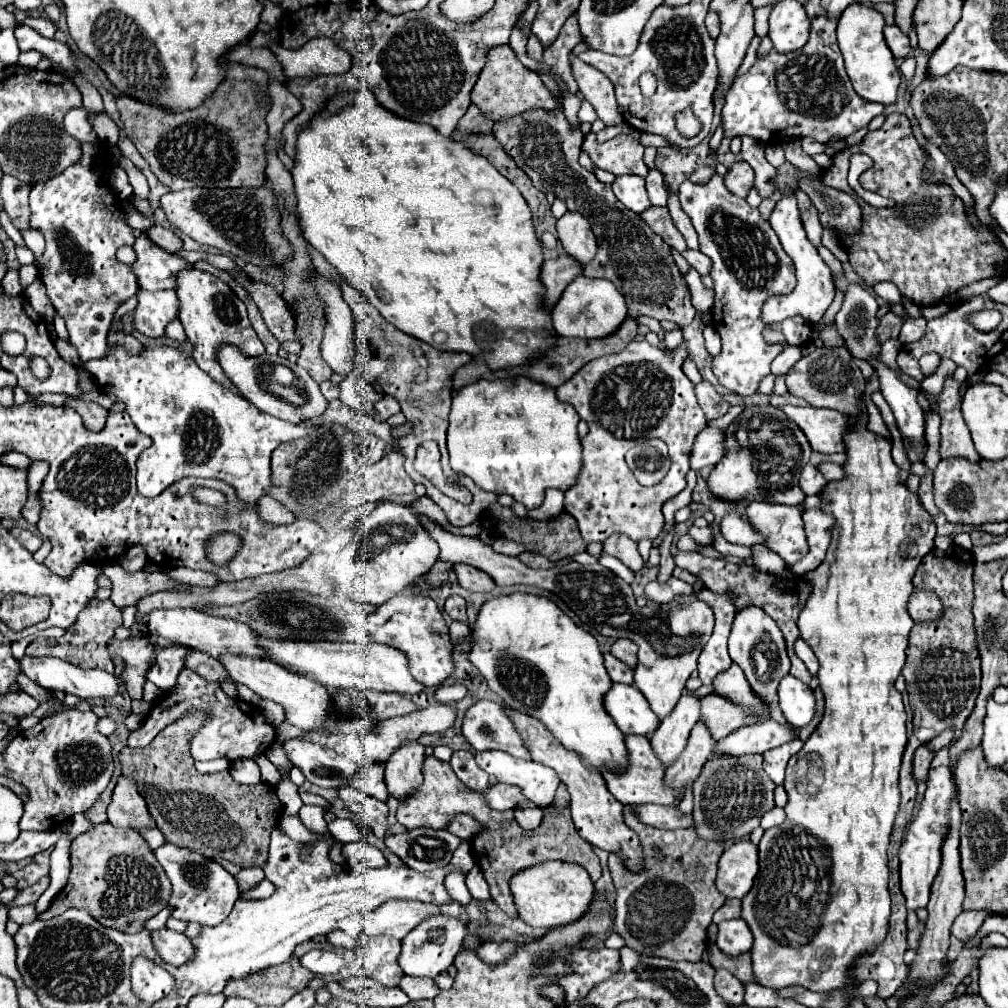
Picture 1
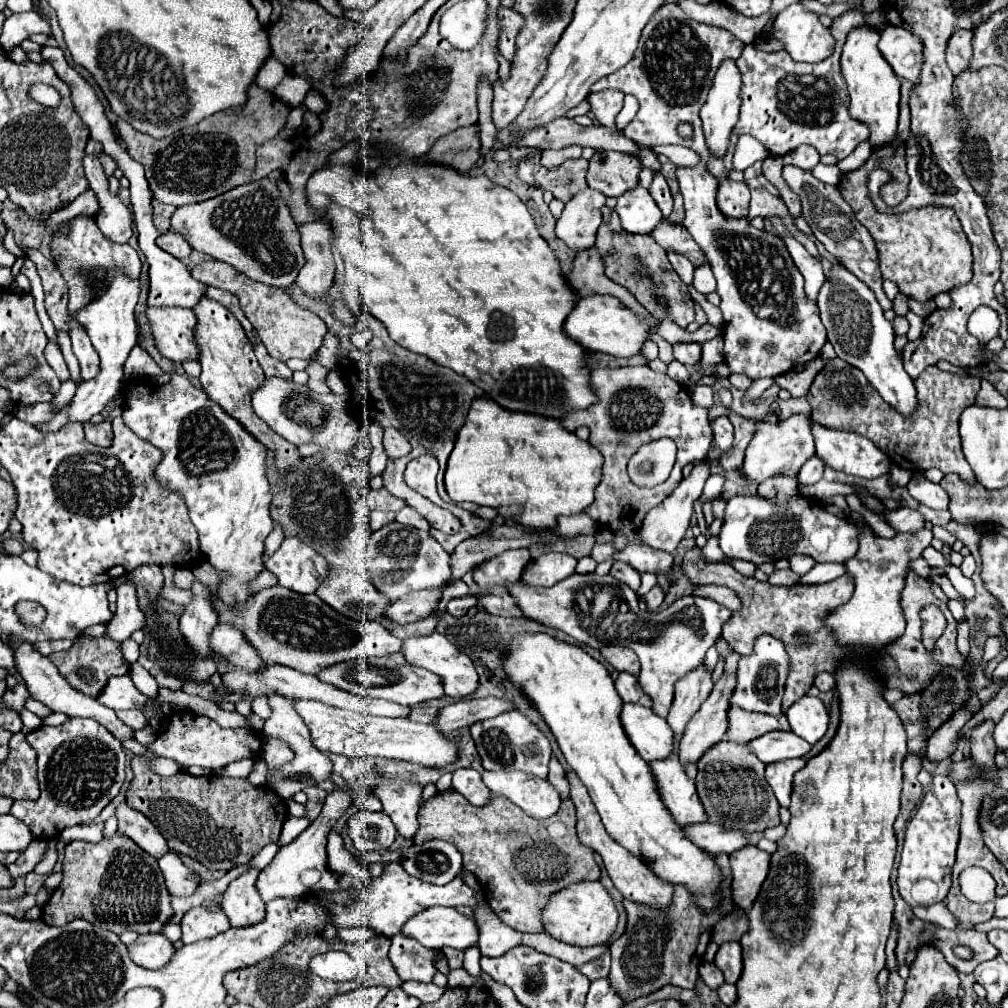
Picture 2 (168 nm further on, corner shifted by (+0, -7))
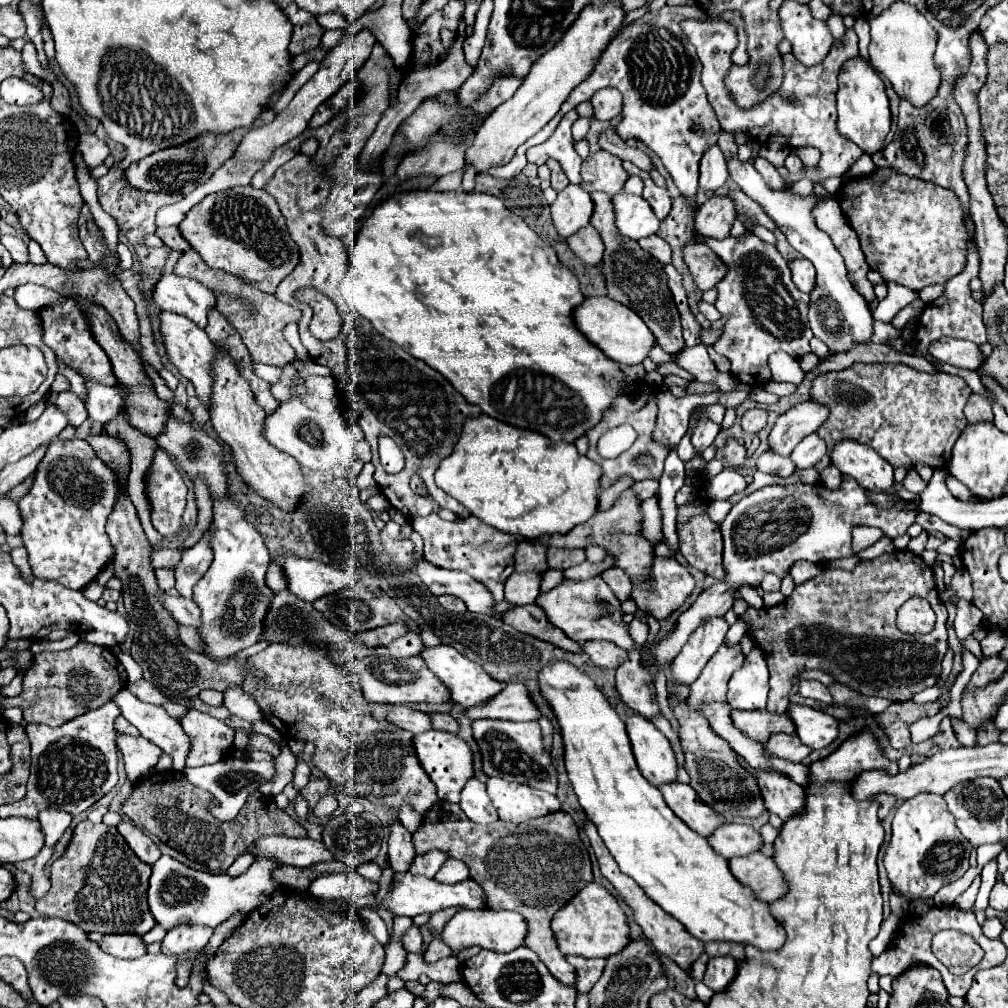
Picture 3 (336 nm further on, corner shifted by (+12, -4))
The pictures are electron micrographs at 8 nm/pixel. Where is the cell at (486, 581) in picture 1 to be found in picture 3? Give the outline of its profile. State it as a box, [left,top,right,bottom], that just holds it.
[503,604,581,652]

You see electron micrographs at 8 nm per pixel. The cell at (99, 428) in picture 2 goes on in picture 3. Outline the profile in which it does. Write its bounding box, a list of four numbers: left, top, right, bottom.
[87,436,269,698]

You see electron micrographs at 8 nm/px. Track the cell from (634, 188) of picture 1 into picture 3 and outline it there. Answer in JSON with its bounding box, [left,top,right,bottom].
[613,192,659,240]

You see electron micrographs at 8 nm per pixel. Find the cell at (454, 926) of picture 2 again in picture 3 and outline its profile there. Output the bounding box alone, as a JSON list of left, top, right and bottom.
[441,908,527,954]

